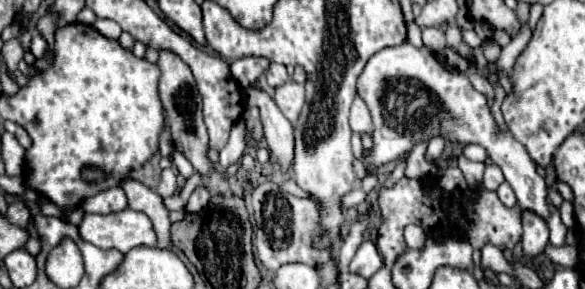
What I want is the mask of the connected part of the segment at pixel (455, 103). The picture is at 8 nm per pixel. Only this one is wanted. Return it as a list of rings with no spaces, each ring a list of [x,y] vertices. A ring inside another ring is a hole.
[[[404,42],[400,46],[390,46],[376,52],[360,74],[358,96],[368,104],[374,122],[374,148],[364,152],[368,174],[374,174],[382,164],[406,158],[416,144],[416,136],[418,142],[422,142],[436,134],[444,134],[452,142],[474,142],[484,146],[494,164],[502,168],[520,208],[530,210],[544,220],[550,218],[546,182],[542,176],[538,176],[526,148],[516,142],[510,132],[500,132],[496,128],[486,96],[470,86],[466,74],[452,74],[426,46],[414,48],[410,42]]]

